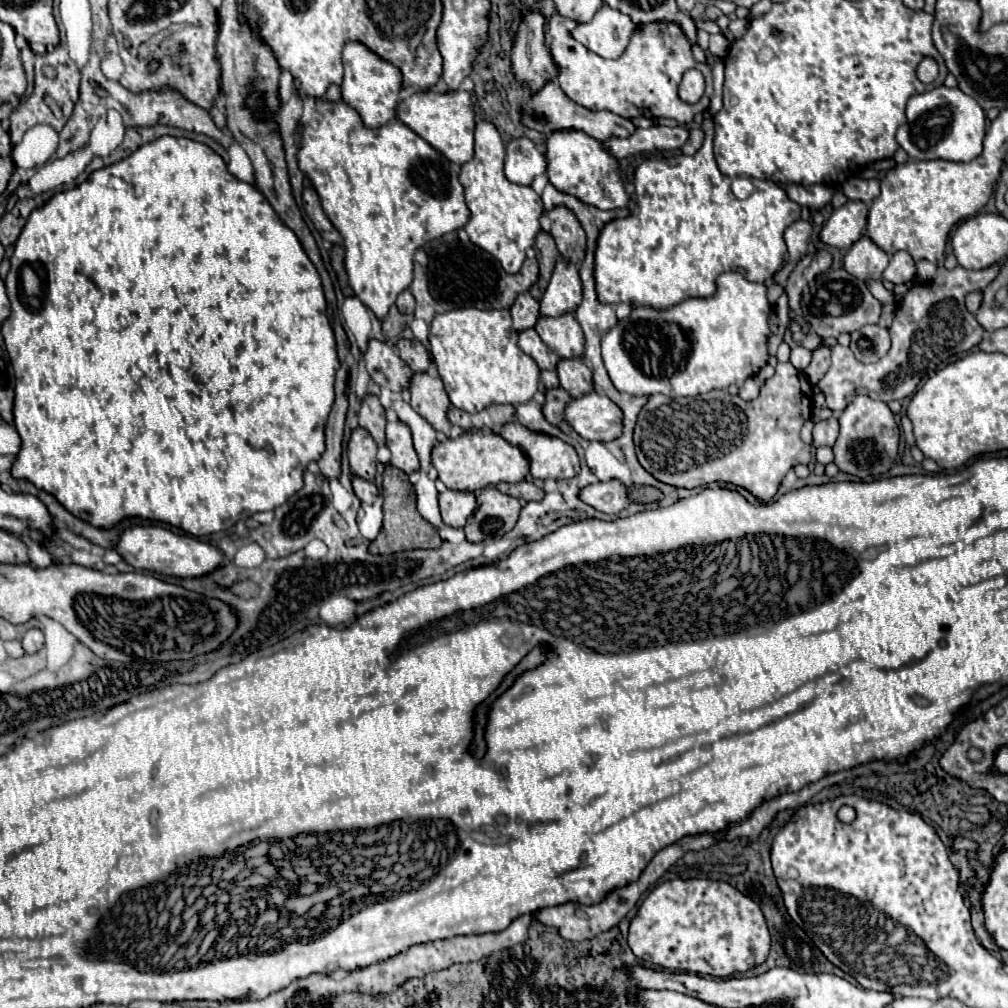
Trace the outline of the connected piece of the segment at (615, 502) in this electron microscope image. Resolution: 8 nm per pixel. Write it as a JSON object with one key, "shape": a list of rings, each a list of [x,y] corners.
{"shape":[[[612,479],[608,483],[594,483],[588,485],[582,493],[580,499],[588,505],[592,505],[594,509],[602,511],[602,513],[620,513],[626,505],[628,505],[628,493],[626,493],[626,485],[618,479]]]}

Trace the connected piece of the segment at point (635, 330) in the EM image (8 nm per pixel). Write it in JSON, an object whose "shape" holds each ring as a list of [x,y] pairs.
{"shape":[[[730,271],[718,277],[718,291],[708,299],[686,299],[668,309],[634,307],[630,317],[618,321],[602,339],[602,359],[606,371],[618,391],[630,395],[664,393],[668,397],[702,395],[712,389],[728,389],[728,385],[742,385],[766,365],[766,343],[770,335],[768,317],[772,305],[766,297],[766,285],[748,281],[742,273]]]}

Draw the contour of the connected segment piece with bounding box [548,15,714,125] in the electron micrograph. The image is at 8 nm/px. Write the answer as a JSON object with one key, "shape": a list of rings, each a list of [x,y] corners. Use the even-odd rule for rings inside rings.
{"shape":[[[554,15],[548,21],[548,33],[552,39],[550,53],[560,71],[558,83],[562,91],[578,105],[592,109],[592,111],[606,109],[626,119],[648,115],[650,111],[654,117],[672,117],[680,125],[690,123],[696,113],[702,113],[710,105],[710,99],[714,93],[712,91],[712,69],[706,63],[694,61],[690,43],[676,23],[638,25],[630,39],[630,45],[614,61],[608,61],[588,51],[584,45],[580,45],[570,35],[574,27],[576,23],[562,15]],[[688,69],[698,69],[706,77],[706,93],[694,105],[688,105],[678,97],[678,85],[682,81],[682,75]]]}

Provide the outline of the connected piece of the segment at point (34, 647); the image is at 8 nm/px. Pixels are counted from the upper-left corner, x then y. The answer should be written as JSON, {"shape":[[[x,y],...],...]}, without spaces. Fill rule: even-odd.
{"shape":[[[36,627],[28,629],[26,635],[22,637],[22,647],[24,647],[26,653],[36,653],[42,645],[44,645],[44,633]]]}

